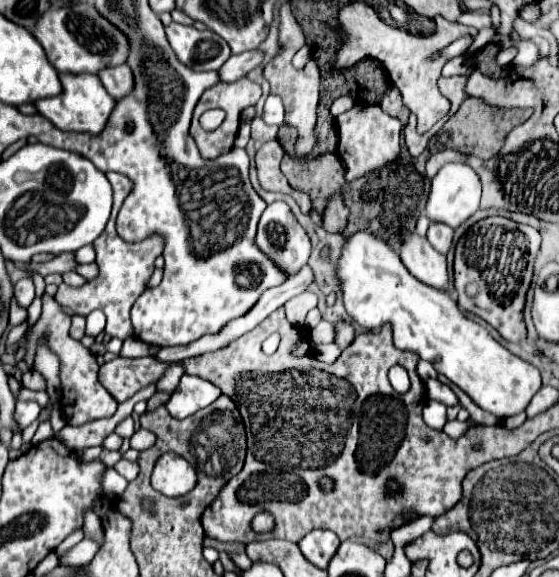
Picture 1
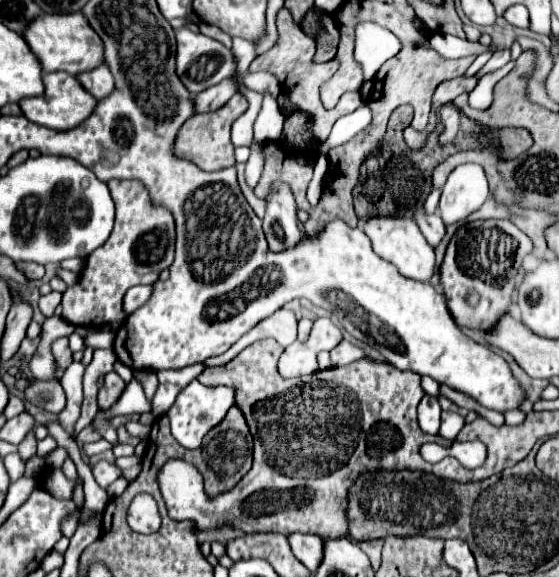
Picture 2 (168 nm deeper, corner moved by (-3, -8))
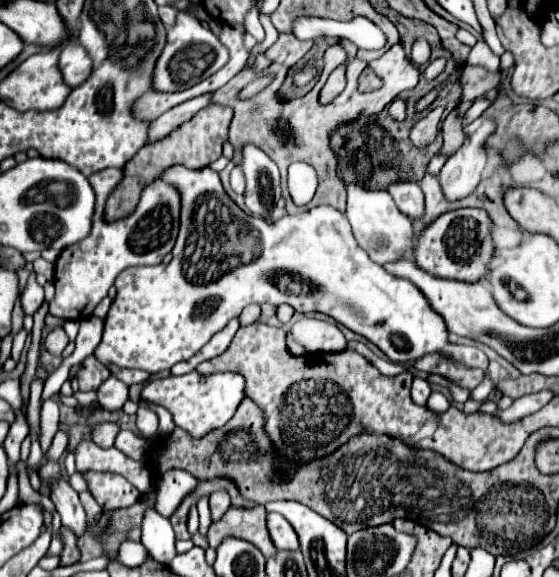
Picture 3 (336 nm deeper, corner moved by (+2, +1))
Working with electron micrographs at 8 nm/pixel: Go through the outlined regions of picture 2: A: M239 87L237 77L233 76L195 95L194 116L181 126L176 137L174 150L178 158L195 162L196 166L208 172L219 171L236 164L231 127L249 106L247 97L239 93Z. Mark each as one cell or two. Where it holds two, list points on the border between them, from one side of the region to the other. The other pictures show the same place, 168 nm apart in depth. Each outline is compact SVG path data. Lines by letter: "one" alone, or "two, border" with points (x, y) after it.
A: two, border (238, 93), (236, 92), (220, 107), (210, 111), (195, 113)

